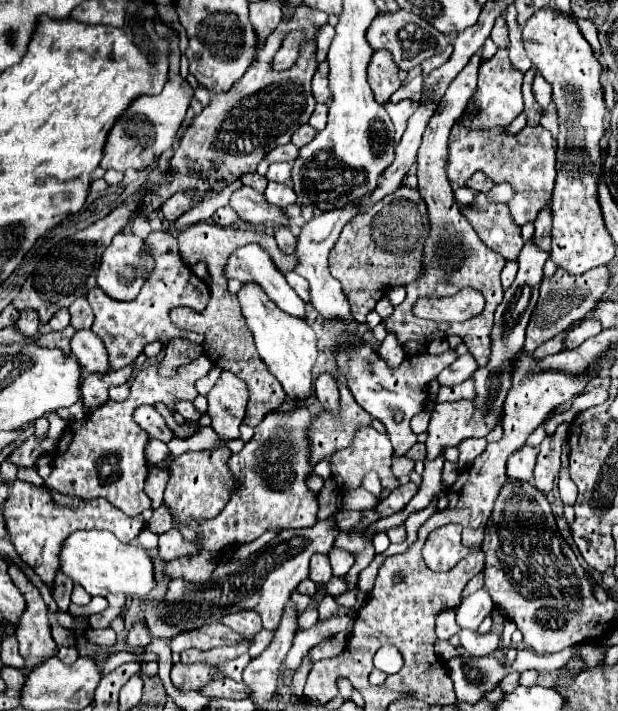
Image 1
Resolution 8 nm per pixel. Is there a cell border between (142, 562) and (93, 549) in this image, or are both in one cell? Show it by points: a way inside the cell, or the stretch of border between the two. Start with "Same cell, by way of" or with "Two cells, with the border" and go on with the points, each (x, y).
Same cell, by way of (118, 558)

